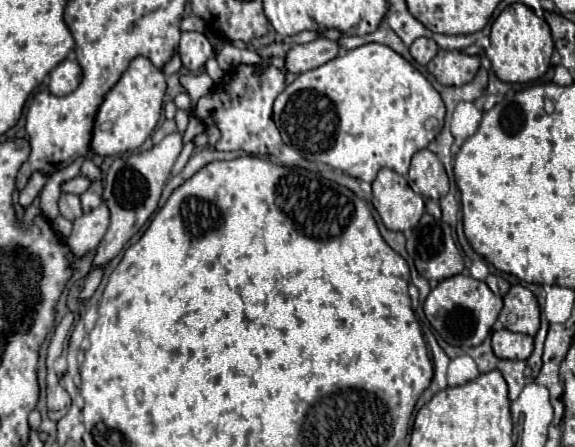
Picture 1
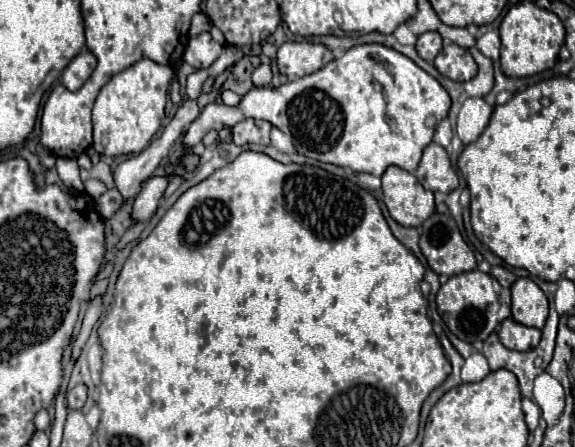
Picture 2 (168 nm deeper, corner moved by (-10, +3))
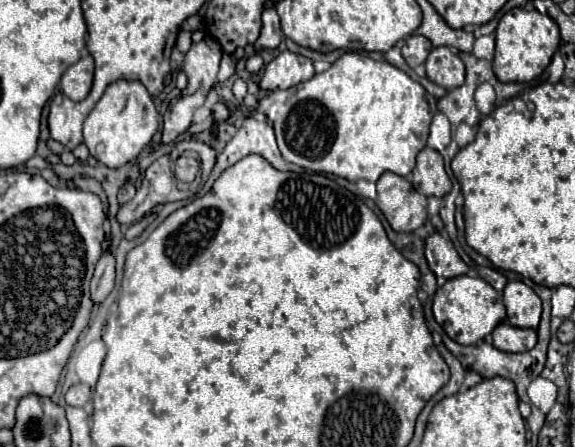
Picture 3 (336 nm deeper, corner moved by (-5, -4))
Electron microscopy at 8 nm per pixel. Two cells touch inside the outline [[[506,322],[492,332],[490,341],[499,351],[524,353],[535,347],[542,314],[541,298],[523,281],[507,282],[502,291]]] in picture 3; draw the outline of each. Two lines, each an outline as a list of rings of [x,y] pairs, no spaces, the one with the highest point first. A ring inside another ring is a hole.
[[[523,281],[507,282],[502,291],[506,320],[513,327],[538,329],[542,314],[541,298]]]
[[[506,321],[495,327],[490,341],[499,351],[524,353],[535,347],[538,336],[536,329],[513,327]]]

